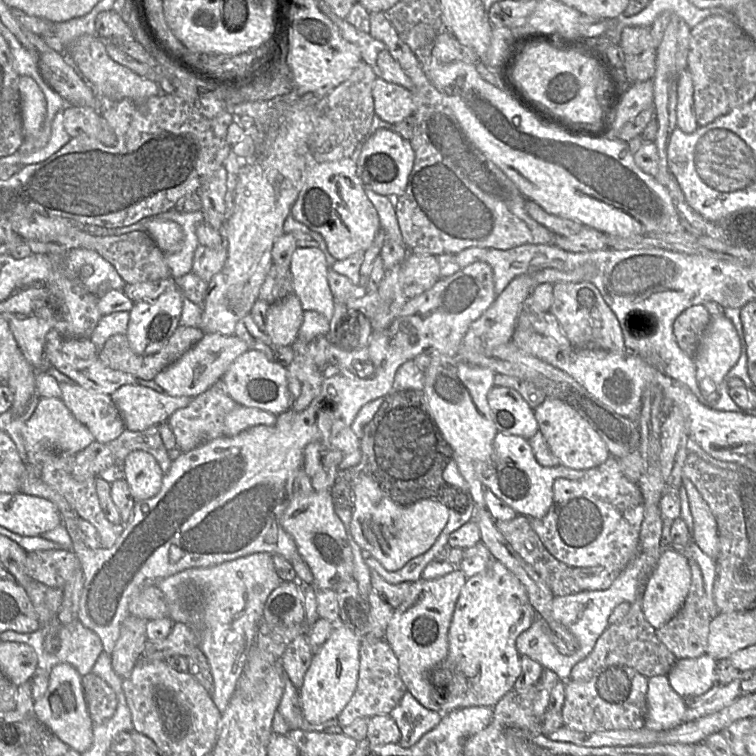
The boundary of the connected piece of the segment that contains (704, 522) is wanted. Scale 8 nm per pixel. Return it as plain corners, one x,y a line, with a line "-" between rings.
682,476
682,487
686,489
693,517
693,541
714,561
719,554
717,522
705,500
695,486

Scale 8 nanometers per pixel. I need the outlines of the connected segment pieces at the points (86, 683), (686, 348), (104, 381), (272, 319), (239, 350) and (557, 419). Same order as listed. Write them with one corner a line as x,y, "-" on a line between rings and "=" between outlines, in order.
92,672
82,676
82,686
93,725
101,725
108,721
117,708
115,691
=
699,304
682,312
674,322
673,333
683,352
695,357
711,316
706,308
=
61,351
45,352
45,356
68,380
86,389
112,395
120,387
136,384
131,374
113,370
106,366
98,357
80,359
=
291,293
270,305
264,332
273,344
291,346
298,338
303,313
304,310
298,297
=
205,333
201,340
153,379
171,396
195,397
220,381
229,366
250,348
235,335
=
547,397
534,415
551,453
560,465
574,470
589,470
603,464
611,457
599,434
573,408
561,400

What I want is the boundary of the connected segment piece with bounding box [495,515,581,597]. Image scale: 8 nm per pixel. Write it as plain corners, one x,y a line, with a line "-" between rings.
518,515
509,521
495,521
496,528
513,550
540,576
554,597
581,592
572,577
573,568
555,559
533,531
529,519

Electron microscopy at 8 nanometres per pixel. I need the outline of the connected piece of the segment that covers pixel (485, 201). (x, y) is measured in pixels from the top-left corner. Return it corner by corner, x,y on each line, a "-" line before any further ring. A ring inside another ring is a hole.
384,12
370,13
369,34
388,48
413,82
415,129
410,143
415,160
404,194
394,198
397,220
408,254
455,255
470,247
508,250
523,244
553,244
555,235
528,215
526,198
515,184
471,143
442,94
423,71
419,56
399,38

